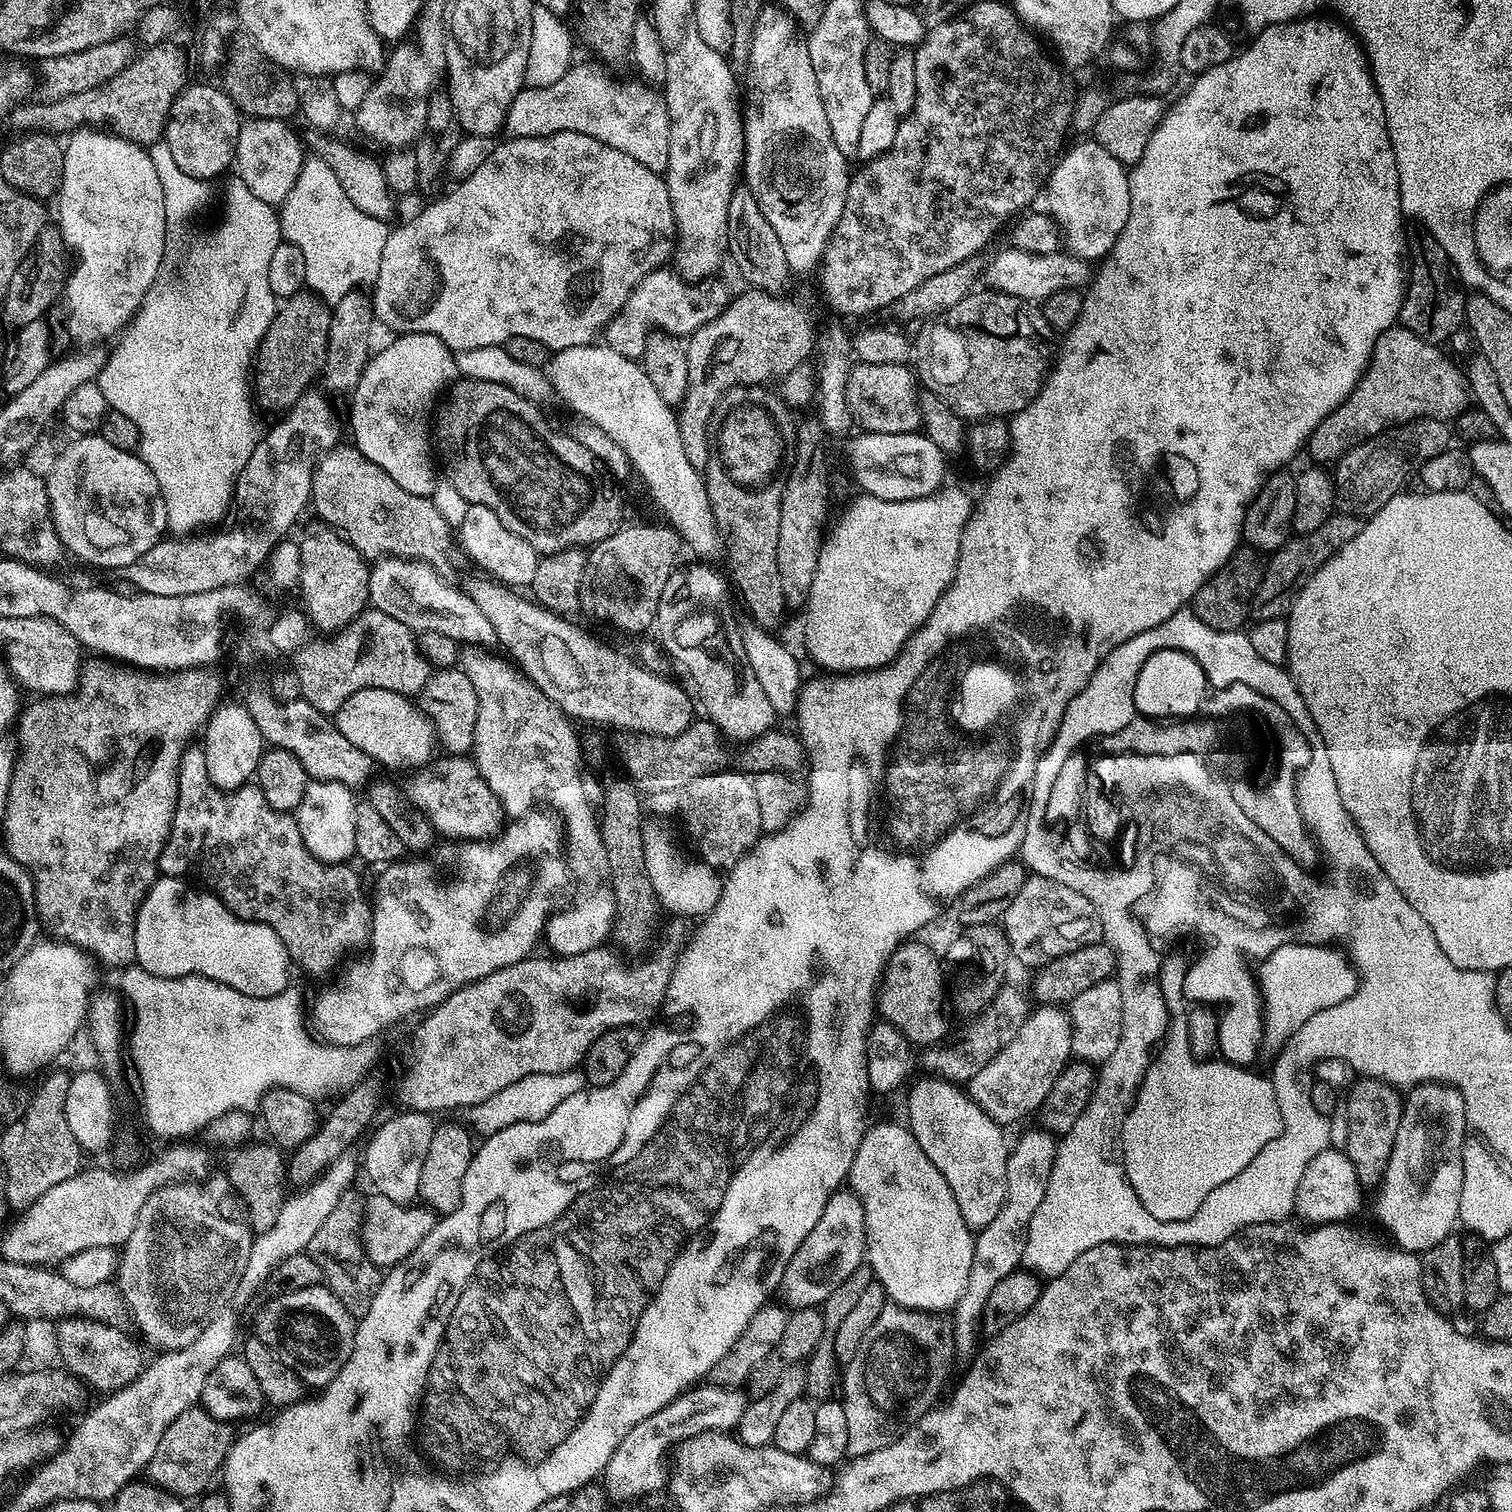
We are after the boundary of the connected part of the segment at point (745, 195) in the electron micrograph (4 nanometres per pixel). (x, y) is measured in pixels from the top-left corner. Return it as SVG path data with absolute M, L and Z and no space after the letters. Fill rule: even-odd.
M738 188L732 193L730 211L727 214L728 254L733 258L739 272L749 287L761 288L764 292L780 294L785 291L784 284L791 277L792 271L786 262L782 242L778 240L774 228L762 214L761 208L752 192Z

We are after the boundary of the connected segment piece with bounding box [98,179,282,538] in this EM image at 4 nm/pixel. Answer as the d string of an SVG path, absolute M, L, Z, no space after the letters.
M229 179L224 192L224 217L220 225L213 232L192 240L180 253L169 251L161 262L160 272L152 284L152 289L144 295L144 301L140 304L140 311L132 317L127 328L123 331L124 337L116 344L116 349L107 353L104 368L100 371L98 383L102 394L106 394L106 402L111 411L118 414L126 414L130 422L140 435L138 455L140 459L150 466L154 478L158 478L160 496L166 502L166 518L168 519L168 532L177 537L184 538L189 534L196 534L199 528L208 528L223 518L234 504L234 489L238 483L240 472L246 466L250 454L254 454L256 443L262 435L262 427L256 421L257 409L254 407L254 361L256 352L260 349L262 338L270 326L270 322L276 316L278 298L271 292L269 283L270 258L274 250L282 241L280 231L280 218L277 209L271 204L262 202L261 199L246 188L246 183L238 184Z

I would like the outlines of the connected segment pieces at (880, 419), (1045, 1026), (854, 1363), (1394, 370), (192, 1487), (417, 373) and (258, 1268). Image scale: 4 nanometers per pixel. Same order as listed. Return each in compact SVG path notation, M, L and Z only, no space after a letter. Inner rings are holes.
M857 363L855 367L848 373L845 398L852 424L857 429L874 434L906 434L920 428L918 386L909 365Z
M1054 1006L1051 1012L1037 1007L1008 1045L968 1081L968 1096L997 1124L1016 1124L1027 1112L1039 1113L1046 1094L1070 1060L1072 1032L1064 1032L1067 1018L1059 1007Z
M887 1303L878 1314L878 1322L866 1330L866 1338L862 1338L862 1346L858 1346L858 1354L850 1358L850 1362L842 1368L842 1386L844 1396L849 1457L870 1454L874 1450L882 1450L882 1446L892 1443L909 1426L931 1412L937 1403L936 1395L940 1392L940 1383L948 1372L948 1362L954 1357L954 1337L951 1331L939 1324L935 1315L920 1312L917 1308L904 1308L901 1304Z
M1393 326L1385 330L1378 339L1376 339L1376 345L1372 351L1372 361L1368 364L1368 369L1365 370L1363 376L1360 377L1360 381L1356 383L1356 389L1353 390L1346 398L1346 402L1342 402L1334 409L1325 420L1320 423L1314 430L1314 434L1309 438L1306 445L1306 452L1309 452L1313 456L1315 463L1320 466L1328 466L1333 462L1340 459L1341 456L1345 456L1350 450L1354 450L1354 446L1358 446L1362 442L1366 442L1370 438L1375 436L1381 436L1382 433L1389 431L1401 424L1409 424L1412 420L1443 420L1445 422L1455 421L1456 417L1461 416L1464 413L1465 408L1470 404L1470 393L1468 391L1468 382L1465 373L1451 360L1450 357L1444 353L1443 347L1431 344L1429 340L1423 340L1418 338L1418 334L1414 334L1406 327Z
M203 1407L187 1408L170 1426L166 1426L166 1434L162 1434L162 1442L158 1442L158 1450L154 1450L154 1458L150 1458L146 1469L146 1476L155 1487L169 1492L171 1496L181 1498L199 1497L209 1491L212 1479L217 1479L218 1473L223 1469L224 1460L228 1457L228 1449L232 1447L234 1432L225 1423L216 1421Z
M406 332L392 338L377 356L375 353L369 359L359 382L351 389L352 436L356 439L353 440L354 447L363 456L370 458L370 462L382 466L382 470L386 470L386 474L390 474L390 478L394 478L394 482L398 482L402 490L410 490L410 494L431 497L437 486L438 468L434 463L434 444L430 439L430 429L434 424L438 401L457 376L456 357L452 349L444 345L443 340L439 340L434 334Z
M351 1151L344 1152L315 1180L301 1187L299 1189L301 1192L296 1192L293 1196L291 1193L285 1199L282 1210L278 1210L278 1219L274 1221L274 1226L270 1226L270 1230L259 1233L253 1239L246 1270L242 1270L242 1282L238 1282L238 1290L234 1290L232 1295L231 1307L233 1309L246 1307L255 1298L256 1291L267 1282L268 1278L270 1280L279 1265L286 1262L286 1258L303 1253L308 1248L310 1238L314 1238L322 1222L330 1218L330 1210L334 1210L334 1206L338 1206L344 1193L353 1187L352 1183L356 1180L358 1164L357 1161L356 1164L352 1161L352 1155Z

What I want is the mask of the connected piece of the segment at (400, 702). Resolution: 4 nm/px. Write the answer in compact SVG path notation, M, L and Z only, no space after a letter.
M367 688L358 690L358 694L350 694L350 698L346 698L346 702L342 702L342 706L334 713L334 723L336 729L342 734L342 738L354 742L354 746L358 746L358 750L362 750L377 765L385 764L388 768L415 770L433 759L434 733L432 724L425 719L424 713L409 697L398 694L394 690Z

